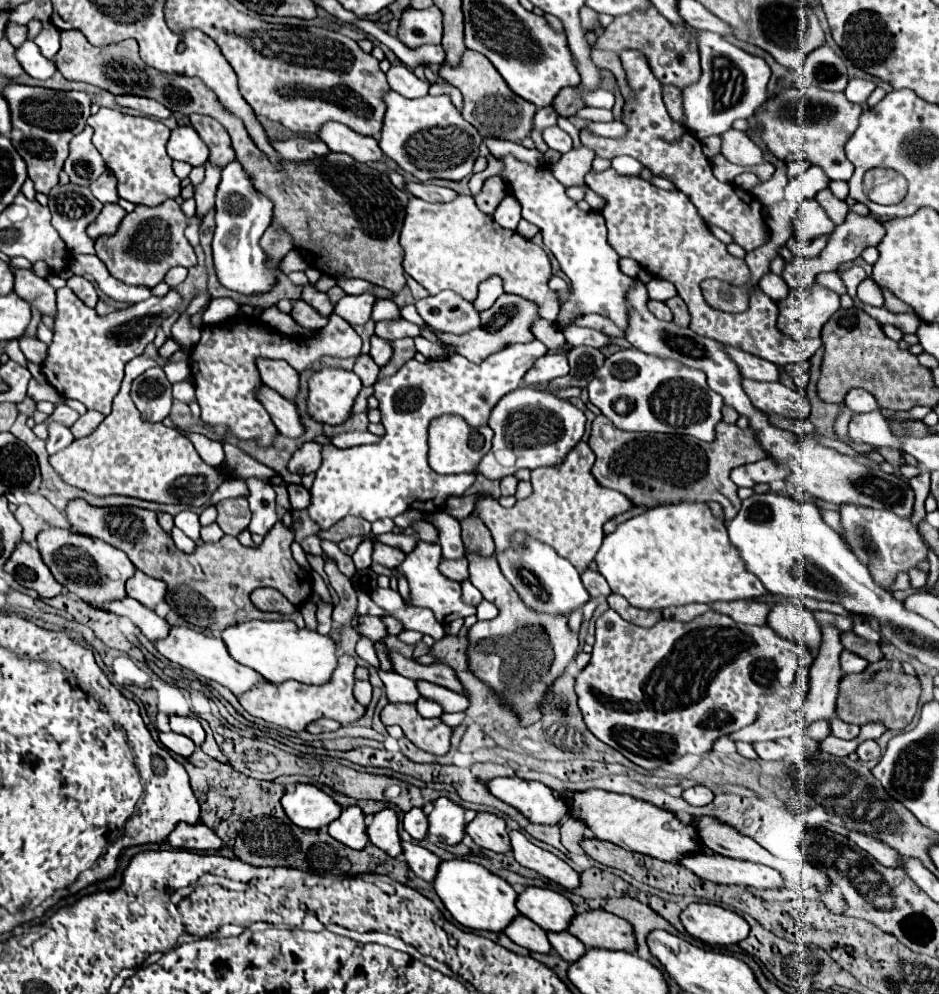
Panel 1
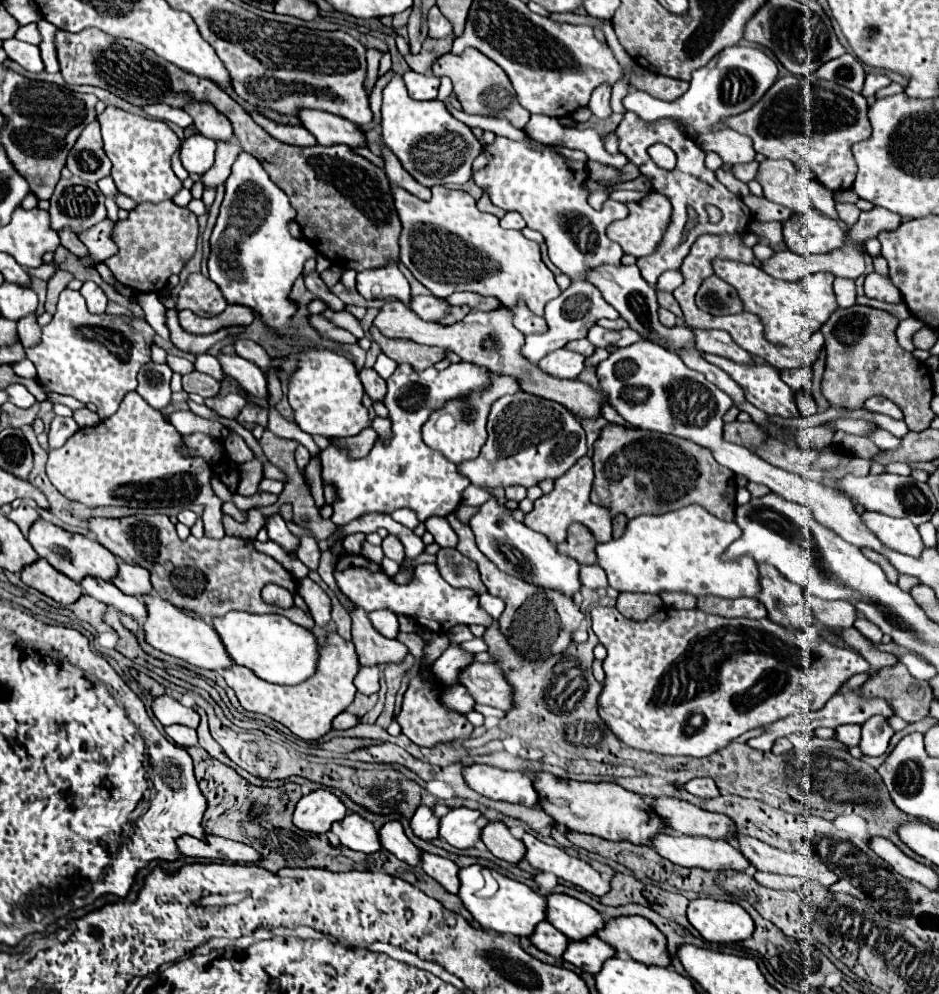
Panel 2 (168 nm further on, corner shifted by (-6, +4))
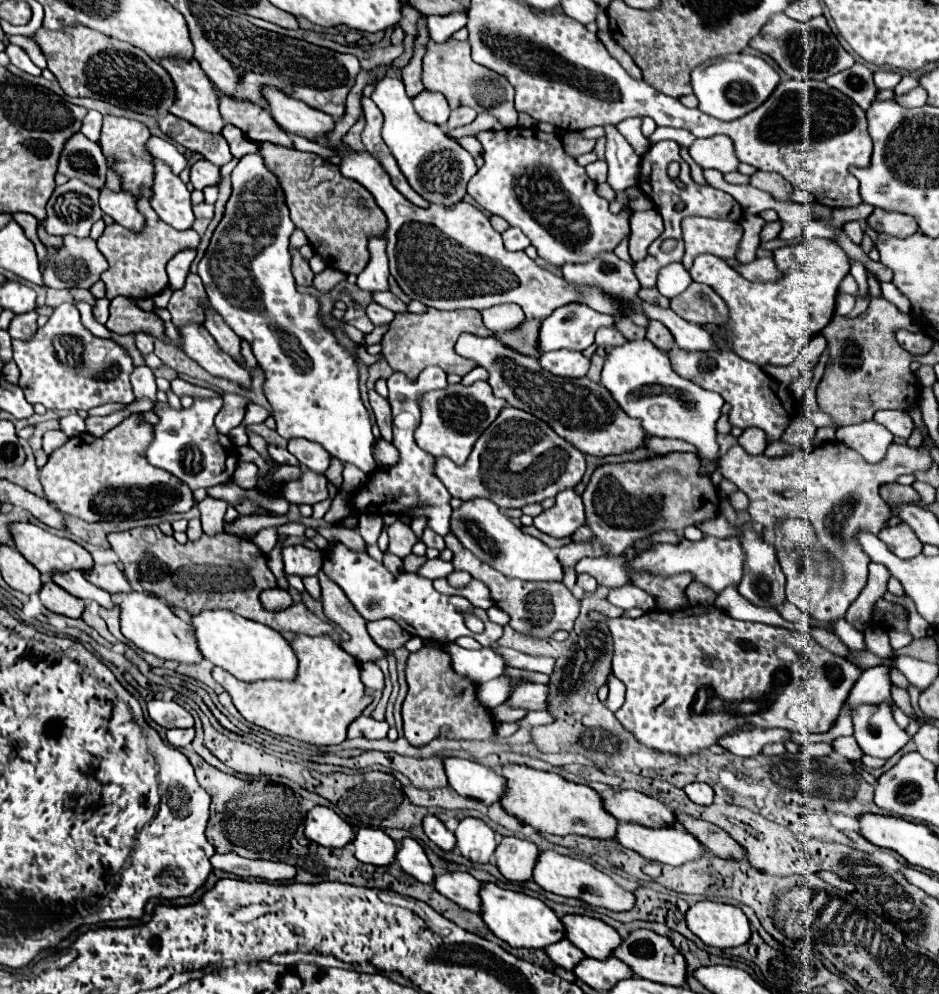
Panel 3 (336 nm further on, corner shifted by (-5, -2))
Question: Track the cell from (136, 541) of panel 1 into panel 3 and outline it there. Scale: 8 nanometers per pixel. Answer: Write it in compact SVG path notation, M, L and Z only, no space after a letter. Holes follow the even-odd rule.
M133 528L127 532L109 534L107 540L113 552L125 564L125 576L129 582L137 582L145 592L163 598L169 606L185 608L191 614L201 610L229 608L231 612L261 622L277 632L299 632L307 636L329 636L333 642L341 644L339 632L329 624L319 620L302 602L293 603L279 612L269 612L261 606L259 594L265 588L275 588L275 576L267 568L265 554L247 538L221 532L219 536L201 536L195 542L179 544L173 536L165 536L161 530L155 530L157 540L149 544L143 540L143 528Z

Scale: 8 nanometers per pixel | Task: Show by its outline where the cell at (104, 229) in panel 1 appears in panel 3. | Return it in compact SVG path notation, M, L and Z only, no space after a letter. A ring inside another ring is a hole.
M65 236L55 254L47 256L43 280L49 288L91 288L107 266L95 240Z

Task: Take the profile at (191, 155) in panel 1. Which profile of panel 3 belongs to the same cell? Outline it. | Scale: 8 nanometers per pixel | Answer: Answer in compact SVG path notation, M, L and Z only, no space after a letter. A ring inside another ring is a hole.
M199 160L191 166L191 184L197 190L203 190L207 186L217 186L219 182L221 182L219 168L209 160Z

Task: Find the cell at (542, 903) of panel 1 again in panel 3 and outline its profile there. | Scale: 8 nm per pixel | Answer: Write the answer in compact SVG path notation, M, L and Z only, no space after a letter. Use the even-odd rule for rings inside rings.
M565 916L563 924L567 930L567 940L571 940L579 950L583 950L589 958L595 960L609 958L613 950L617 950L623 942L615 928L591 916Z

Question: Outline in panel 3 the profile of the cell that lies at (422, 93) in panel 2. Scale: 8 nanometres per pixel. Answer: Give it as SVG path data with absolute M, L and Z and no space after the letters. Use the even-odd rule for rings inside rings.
M423 90L419 96L413 98L413 106L415 106L417 114L419 114L421 118L425 118L427 122L445 126L447 120L449 120L449 112L451 112L451 108L449 108L447 100L445 100L441 94Z

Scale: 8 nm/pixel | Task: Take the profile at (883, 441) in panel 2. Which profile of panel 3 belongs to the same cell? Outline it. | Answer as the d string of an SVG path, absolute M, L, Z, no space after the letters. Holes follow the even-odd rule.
M869 420L857 426L839 428L837 440L857 450L867 462L879 462L893 442L893 436L881 424Z

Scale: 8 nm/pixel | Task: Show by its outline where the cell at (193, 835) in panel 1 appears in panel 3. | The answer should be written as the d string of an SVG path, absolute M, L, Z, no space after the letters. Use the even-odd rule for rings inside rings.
M215 854L211 858L213 868L233 872L239 878L259 878L267 882L293 880L297 870L285 862L269 862L269 860L247 860L237 854Z

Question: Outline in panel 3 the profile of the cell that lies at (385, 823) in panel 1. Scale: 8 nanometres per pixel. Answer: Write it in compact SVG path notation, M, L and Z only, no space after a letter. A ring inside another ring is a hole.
M405 838L401 842L401 848L397 850L395 860L415 880L419 880L423 884L433 884L433 880L435 880L433 866L431 866L427 854L423 852L423 848L413 838Z

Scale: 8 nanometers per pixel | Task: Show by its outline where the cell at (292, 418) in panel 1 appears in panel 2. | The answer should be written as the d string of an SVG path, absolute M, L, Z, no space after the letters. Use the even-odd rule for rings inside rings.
M220 354L218 356L222 370L236 378L246 392L250 392L254 398L258 400L266 400L268 398L268 380L266 374L252 362L240 358L240 356L228 356L228 354Z

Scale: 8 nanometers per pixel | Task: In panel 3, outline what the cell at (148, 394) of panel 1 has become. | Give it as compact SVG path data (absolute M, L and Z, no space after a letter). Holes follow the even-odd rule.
M139 366L133 370L131 374L131 386L133 386L133 392L135 392L135 398L151 398L155 400L155 394L157 394L157 386L155 386L155 376L151 372L151 368L147 366Z

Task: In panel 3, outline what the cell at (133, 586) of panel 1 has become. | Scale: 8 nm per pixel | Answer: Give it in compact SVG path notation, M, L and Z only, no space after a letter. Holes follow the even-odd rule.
M95 564L93 570L83 572L87 576L87 580L111 594L117 592L129 592L131 586L127 582L127 578L123 576L123 572L115 566L115 564Z

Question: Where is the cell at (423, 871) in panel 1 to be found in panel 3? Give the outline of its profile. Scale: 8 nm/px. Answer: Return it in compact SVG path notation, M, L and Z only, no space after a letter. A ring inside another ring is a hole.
M447 872L435 878L435 888L465 910L481 912L479 888L481 882L465 872Z

